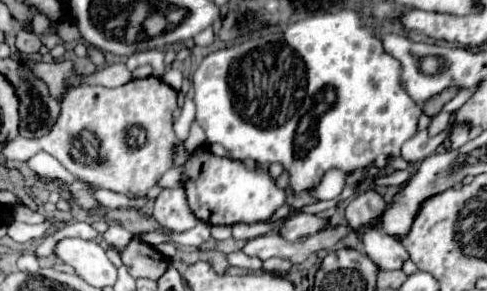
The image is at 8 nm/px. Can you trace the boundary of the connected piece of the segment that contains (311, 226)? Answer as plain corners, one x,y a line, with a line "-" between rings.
297,213
293,217
289,217
287,221
281,223
281,227
277,229
277,233
283,237
283,239
289,239
289,241
297,241
301,237
307,237
307,235
313,235
315,231
323,229
331,225
329,221
323,221
311,213

